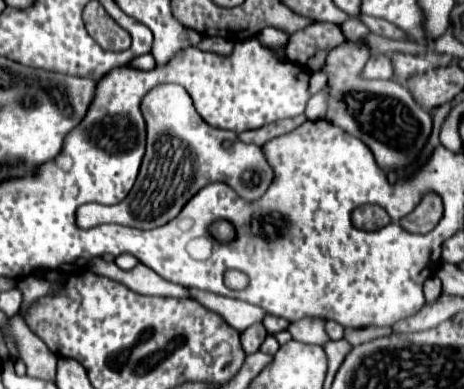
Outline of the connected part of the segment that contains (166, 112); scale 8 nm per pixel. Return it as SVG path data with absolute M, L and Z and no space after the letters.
M177 84L155 86L143 98L141 110L143 110L143 116L145 116L145 122L147 122L147 152L143 156L143 164L141 164L135 186L131 188L129 196L115 206L83 204L77 210L77 224L81 228L91 228L91 226L99 226L99 224L105 224L105 222L113 222L113 224L151 230L151 228L163 226L169 220L173 220L179 214L179 210L189 202L189 198L193 198L195 192L199 192L203 186L207 186L211 182L229 184L245 200L259 198L269 188L269 184L273 182L273 168L267 162L267 156L265 156L263 148L255 146L255 144L239 142L239 136L235 132L219 130L219 128L209 126L197 114L197 110L193 108L191 96L187 94L187 90L183 86L177 86Z

